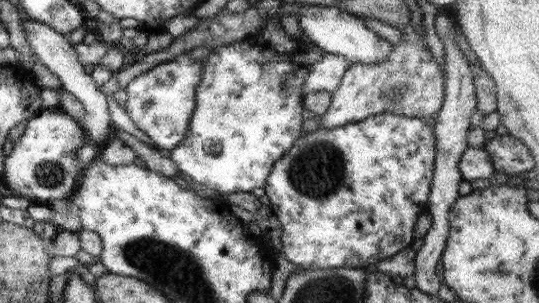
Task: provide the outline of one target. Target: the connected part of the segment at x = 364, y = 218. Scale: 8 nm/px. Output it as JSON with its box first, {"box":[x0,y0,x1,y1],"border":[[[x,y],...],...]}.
{"box":[264,113,435,270],"border":[[[390,113],[358,123],[303,132],[294,147],[278,159],[264,185],[270,208],[282,232],[286,259],[303,270],[365,268],[411,246],[414,225],[426,213],[435,163],[433,126],[414,116]]]}

